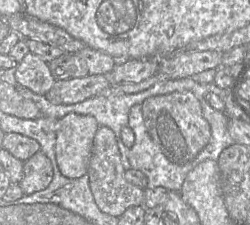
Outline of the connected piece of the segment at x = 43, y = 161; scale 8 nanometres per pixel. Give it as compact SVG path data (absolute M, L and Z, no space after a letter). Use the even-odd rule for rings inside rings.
M40 150L23 164L23 177L19 185L24 195L46 189L53 179L50 159Z

